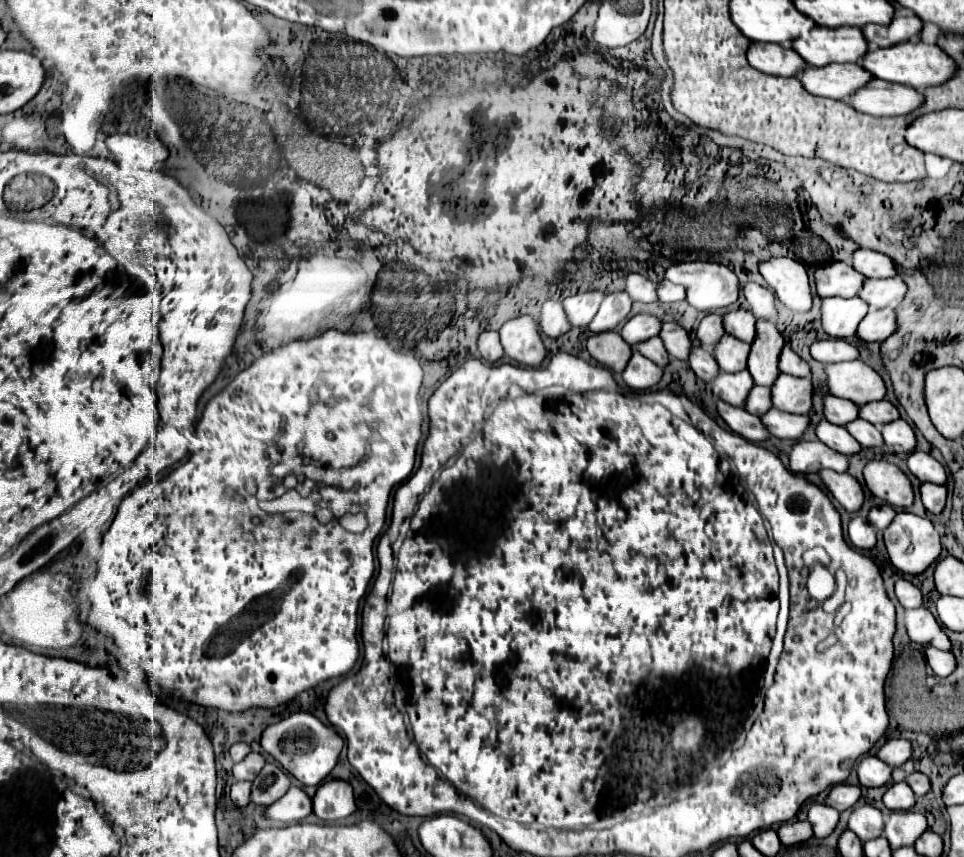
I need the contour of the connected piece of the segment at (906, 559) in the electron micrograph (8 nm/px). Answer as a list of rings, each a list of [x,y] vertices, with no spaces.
[[[910,512],[896,514],[894,522],[884,530],[884,542],[886,542],[892,564],[906,574],[922,574],[926,568],[934,566],[942,554],[940,534],[934,528],[934,524],[926,518],[920,518]]]

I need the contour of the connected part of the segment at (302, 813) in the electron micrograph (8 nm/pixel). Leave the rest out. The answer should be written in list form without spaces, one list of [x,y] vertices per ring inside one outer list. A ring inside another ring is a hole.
[[[292,786],[280,800],[266,808],[266,816],[282,822],[300,822],[312,812],[312,798],[298,786]]]

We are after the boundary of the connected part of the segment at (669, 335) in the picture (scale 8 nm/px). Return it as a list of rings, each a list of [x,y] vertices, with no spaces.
[[[674,322],[672,324],[664,324],[662,332],[660,332],[660,338],[664,340],[664,346],[666,346],[670,356],[680,358],[680,360],[688,360],[690,348],[692,348],[692,340],[690,340],[690,334],[682,326],[678,326]]]

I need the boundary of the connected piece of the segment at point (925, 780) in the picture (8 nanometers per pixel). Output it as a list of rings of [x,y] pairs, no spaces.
[[[920,772],[910,774],[908,784],[910,784],[910,788],[914,790],[916,796],[924,796],[926,792],[930,792],[930,778],[926,774],[920,774]]]

